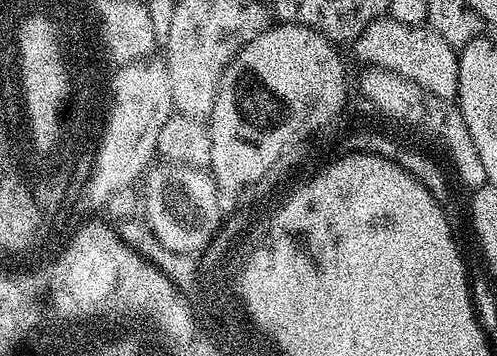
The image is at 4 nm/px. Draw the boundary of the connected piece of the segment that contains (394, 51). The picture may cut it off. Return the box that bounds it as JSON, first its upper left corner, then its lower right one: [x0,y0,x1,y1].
[352,17,459,100]

